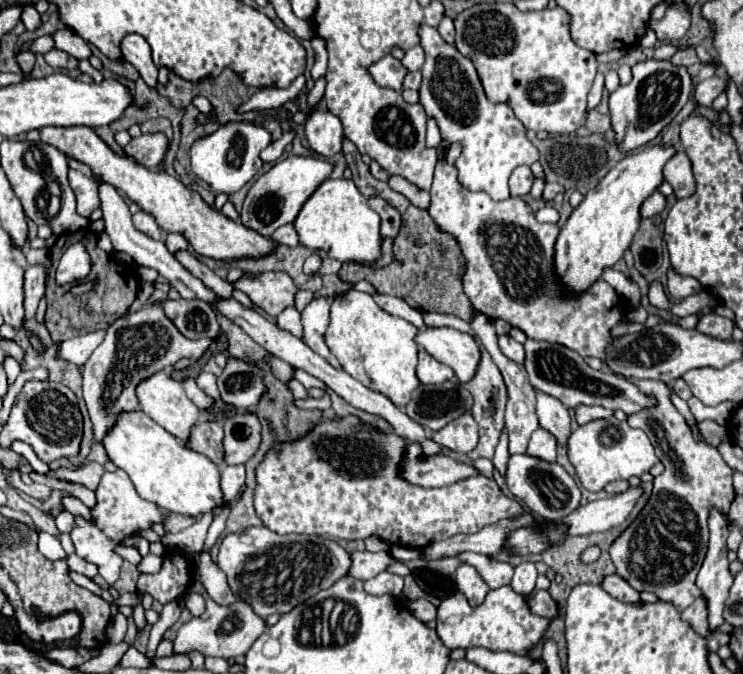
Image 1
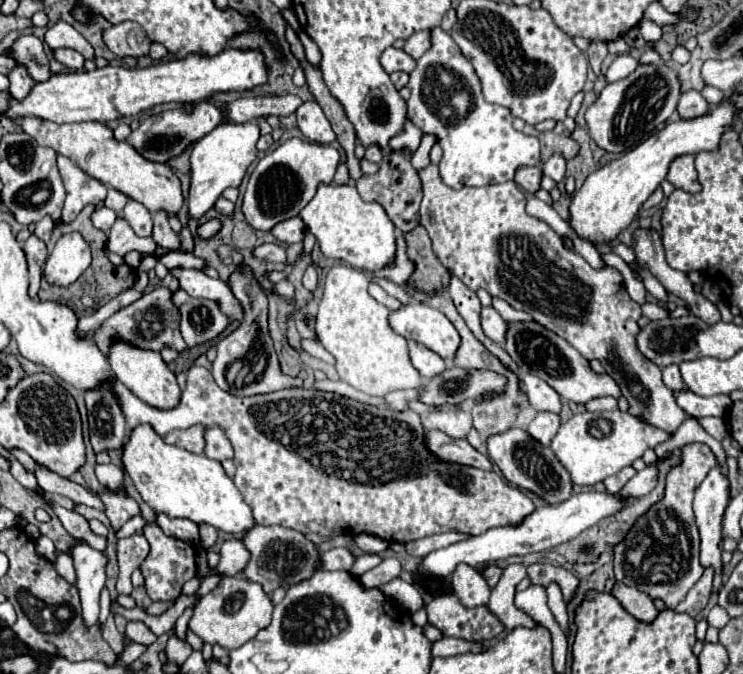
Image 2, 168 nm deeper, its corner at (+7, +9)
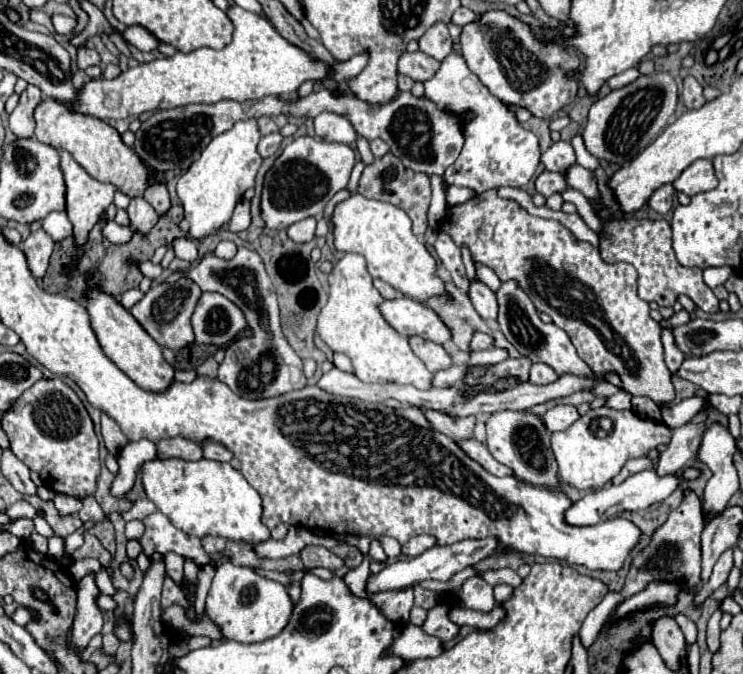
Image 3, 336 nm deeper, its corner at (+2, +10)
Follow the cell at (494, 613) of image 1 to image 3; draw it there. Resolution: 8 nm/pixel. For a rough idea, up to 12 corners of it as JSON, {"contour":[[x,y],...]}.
{"contour":[[449,606],[429,610],[421,628],[443,642],[455,638],[459,626],[449,620]]}

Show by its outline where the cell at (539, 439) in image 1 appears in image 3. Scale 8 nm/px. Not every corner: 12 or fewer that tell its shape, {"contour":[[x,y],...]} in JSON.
{"contour":[[555,406],[543,422],[549,432],[569,428],[579,420],[575,406]]}

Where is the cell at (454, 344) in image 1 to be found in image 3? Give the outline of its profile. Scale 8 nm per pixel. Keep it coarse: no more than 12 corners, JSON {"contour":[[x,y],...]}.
{"contour":[[413,298],[383,300],[379,312],[403,336],[451,338],[439,316]]}

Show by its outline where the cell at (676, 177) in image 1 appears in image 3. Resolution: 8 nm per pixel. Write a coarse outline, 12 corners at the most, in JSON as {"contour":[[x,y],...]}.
{"contour":[[697,160],[673,182],[695,196],[717,186],[711,160]]}

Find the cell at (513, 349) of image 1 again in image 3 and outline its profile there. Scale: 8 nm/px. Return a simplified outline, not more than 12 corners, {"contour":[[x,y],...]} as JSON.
{"contour":[[471,280],[469,298],[481,318],[495,318],[495,292]]}

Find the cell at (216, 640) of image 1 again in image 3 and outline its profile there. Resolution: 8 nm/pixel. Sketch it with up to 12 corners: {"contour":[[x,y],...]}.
{"contour":[[219,566],[207,616],[227,640],[263,642],[289,622],[287,588]]}

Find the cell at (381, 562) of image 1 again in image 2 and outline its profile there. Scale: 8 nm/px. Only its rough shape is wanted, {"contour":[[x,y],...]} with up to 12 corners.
{"contour":[[348,549],[322,553],[322,569],[350,571],[356,557]]}

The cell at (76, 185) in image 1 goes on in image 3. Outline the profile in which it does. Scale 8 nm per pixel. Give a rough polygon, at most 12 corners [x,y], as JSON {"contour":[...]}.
{"contour":[[61,152],[67,216],[81,246],[113,202],[115,186]]}

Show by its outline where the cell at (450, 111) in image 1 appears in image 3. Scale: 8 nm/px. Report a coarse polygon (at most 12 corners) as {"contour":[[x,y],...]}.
{"contour":[[451,52],[425,98],[467,122],[447,184],[521,188],[537,136]]}

